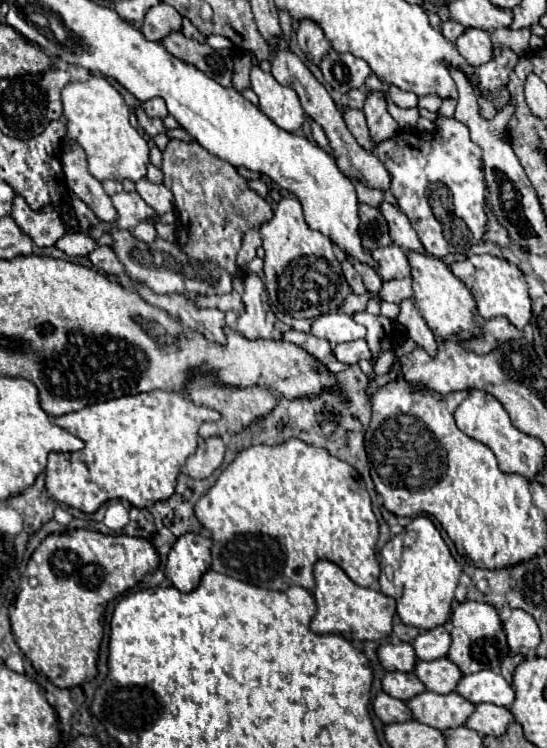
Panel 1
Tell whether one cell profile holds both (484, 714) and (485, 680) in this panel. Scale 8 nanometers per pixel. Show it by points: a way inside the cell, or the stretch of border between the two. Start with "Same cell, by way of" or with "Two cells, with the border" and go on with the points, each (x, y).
Two cells, with the border (475, 705), (481, 703), (488, 703), (496, 704), (496, 706), (505, 706), (506, 708), (509, 708)

